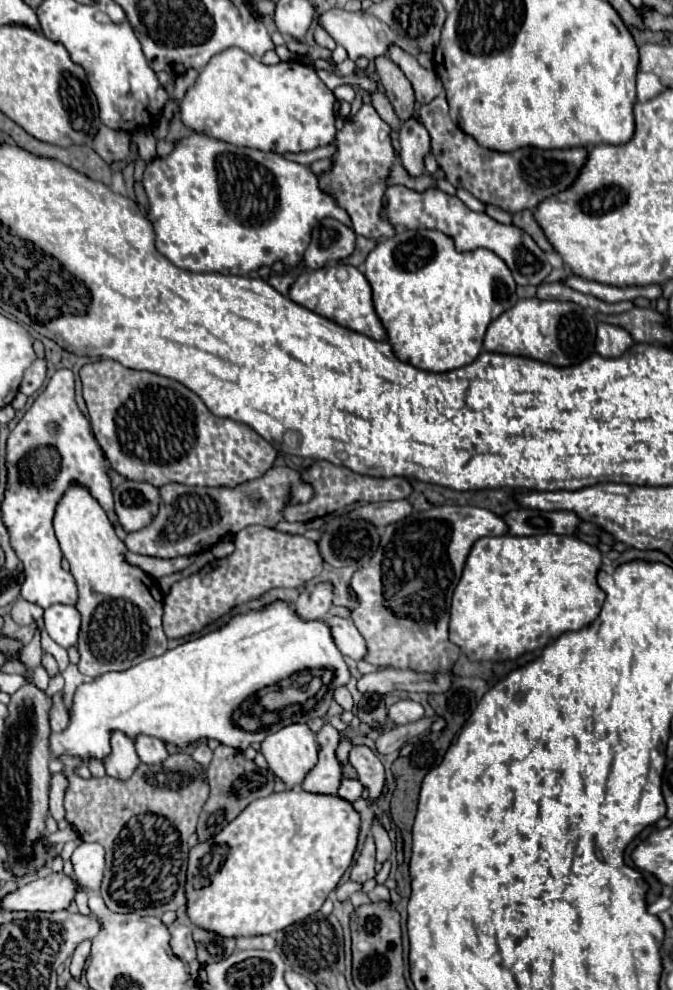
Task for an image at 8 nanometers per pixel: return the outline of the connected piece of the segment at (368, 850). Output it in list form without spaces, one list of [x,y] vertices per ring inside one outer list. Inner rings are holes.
[[[373,835],[367,837],[359,859],[351,867],[351,879],[353,881],[365,883],[371,877],[375,877],[375,841],[373,841]]]

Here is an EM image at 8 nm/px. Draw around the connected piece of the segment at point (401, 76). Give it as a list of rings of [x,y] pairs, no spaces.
[[[379,57],[375,61],[377,65],[377,75],[383,81],[385,87],[385,95],[389,97],[397,117],[401,121],[413,119],[415,113],[415,95],[413,95],[413,87],[409,83],[409,79],[405,77],[405,73],[401,73],[401,69],[389,59],[389,57]]]

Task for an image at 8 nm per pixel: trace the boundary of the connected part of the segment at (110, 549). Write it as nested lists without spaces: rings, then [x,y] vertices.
[[[81,485],[69,487],[61,503],[57,505],[57,513],[53,519],[53,527],[57,533],[57,541],[61,545],[61,551],[65,559],[71,563],[71,575],[75,577],[77,589],[79,589],[79,601],[77,609],[83,617],[81,633],[79,633],[79,671],[89,677],[99,677],[101,673],[109,671],[121,671],[129,669],[149,657],[161,655],[167,651],[167,635],[163,631],[163,595],[153,583],[153,577],[149,577],[143,569],[137,565],[131,565],[125,559],[127,547],[117,537],[111,521],[107,519],[105,511],[93,497],[89,497],[87,489],[81,489]]]

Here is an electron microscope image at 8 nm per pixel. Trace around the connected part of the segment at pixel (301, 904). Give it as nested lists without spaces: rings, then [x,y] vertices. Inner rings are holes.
[[[293,789],[253,801],[253,805],[247,805],[215,837],[191,849],[185,883],[187,917],[193,925],[231,939],[277,933],[321,909],[327,895],[351,865],[357,837],[359,815],[353,805],[339,797],[321,797]]]

